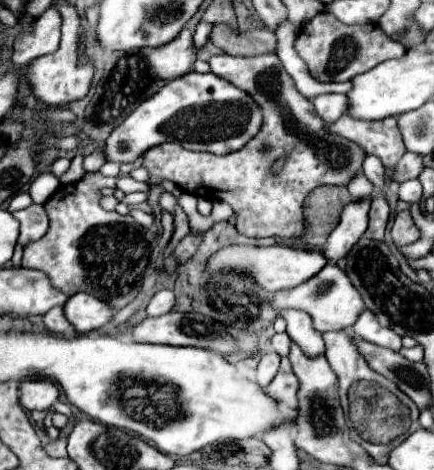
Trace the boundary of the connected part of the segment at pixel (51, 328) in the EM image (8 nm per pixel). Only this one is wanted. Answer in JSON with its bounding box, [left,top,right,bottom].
[43,307,69,333]

